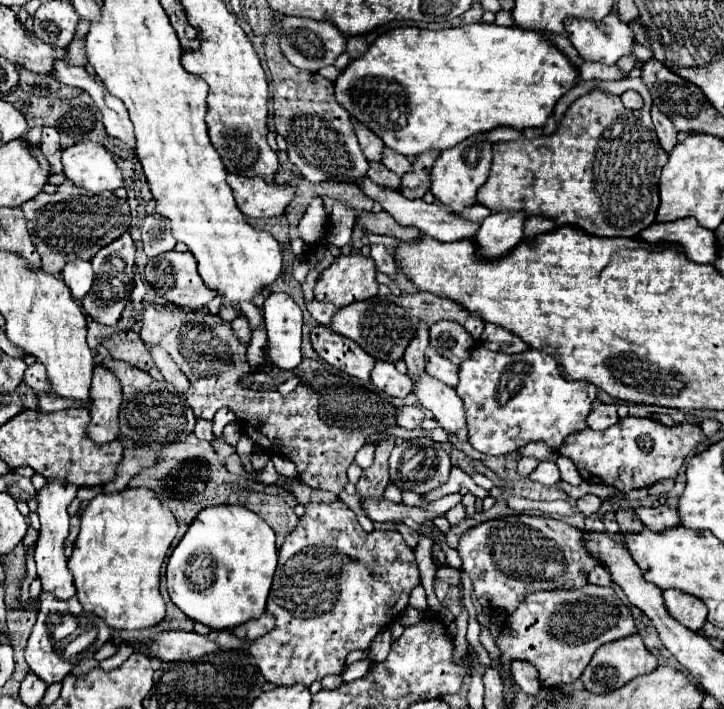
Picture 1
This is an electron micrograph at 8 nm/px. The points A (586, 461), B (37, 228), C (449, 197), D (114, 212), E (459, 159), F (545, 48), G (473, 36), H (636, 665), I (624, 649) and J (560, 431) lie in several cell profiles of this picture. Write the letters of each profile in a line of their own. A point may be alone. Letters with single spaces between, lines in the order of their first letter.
A
B D
C E
F G
H I
J

